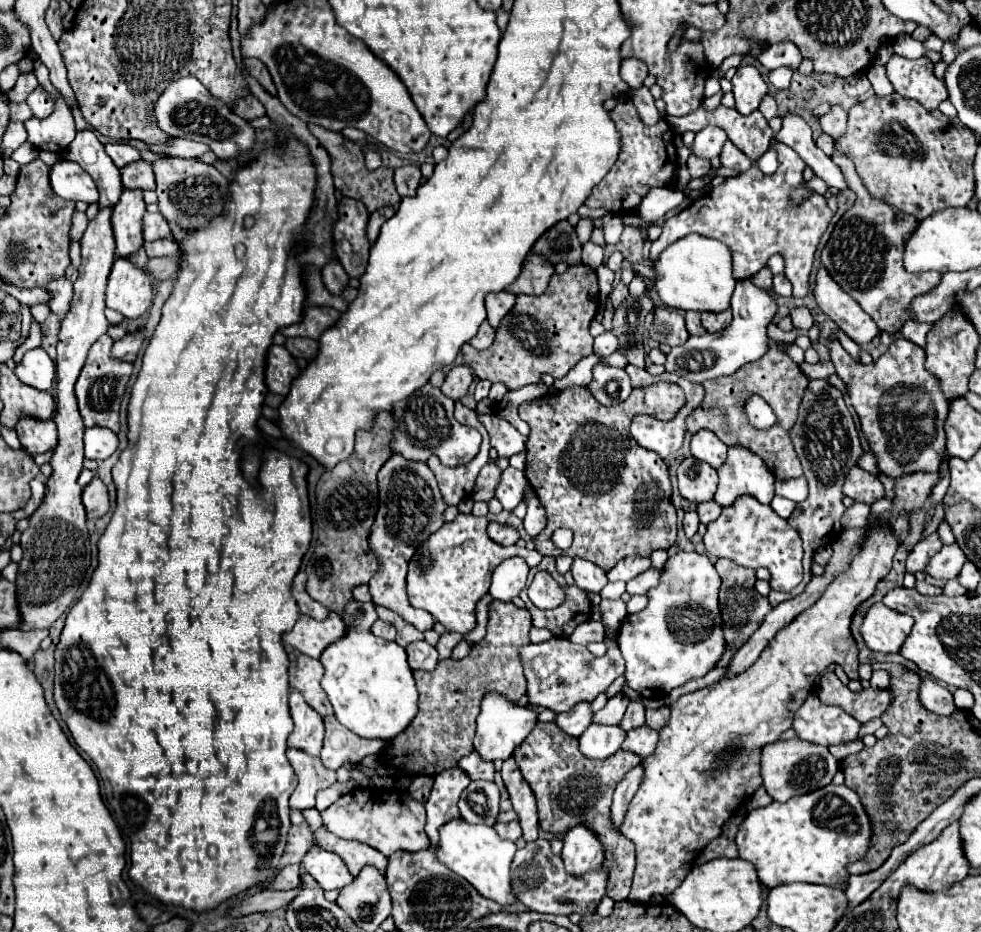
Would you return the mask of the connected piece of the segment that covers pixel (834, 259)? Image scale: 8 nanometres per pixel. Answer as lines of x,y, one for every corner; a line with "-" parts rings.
835,150
831,160
841,168
847,186
851,186
857,194
857,204
853,204
835,224
829,242
821,250
821,264
827,268
831,278
861,304
861,308
875,320
879,330
893,334
903,326
905,320
909,320
909,302
919,294
931,292
939,284
941,274
905,272
903,240
915,230
917,220
899,210
893,210
877,198
871,198
859,174
855,172
851,158
845,158
841,150

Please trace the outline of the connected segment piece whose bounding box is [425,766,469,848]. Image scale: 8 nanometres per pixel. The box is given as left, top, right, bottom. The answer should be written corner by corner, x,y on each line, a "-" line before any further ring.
459,766
451,768
451,770
445,770
445,772
435,776
431,796
425,804
425,808
427,808
425,832
427,832
433,848
439,842
439,828
447,820
459,818
457,802
459,802
459,796
465,790
467,784
469,784
469,776

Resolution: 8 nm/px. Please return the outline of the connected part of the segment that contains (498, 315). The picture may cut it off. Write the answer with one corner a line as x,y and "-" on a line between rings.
491,292
485,296
485,306
487,306
487,320
493,328
499,326
499,320
513,308
515,304
515,294
511,292

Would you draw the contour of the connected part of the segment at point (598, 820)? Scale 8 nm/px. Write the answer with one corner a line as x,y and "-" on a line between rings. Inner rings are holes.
539,722
525,742
517,746
513,758
523,778
535,792
541,830
565,834
569,828
585,826
595,832
603,844
605,866
609,870
607,896
613,900
625,900
629,896
635,870
635,846
615,830
611,820
611,800
615,786
633,766
639,764
641,758
625,750
619,750
605,760
585,758
579,750
579,738
569,736
555,722

